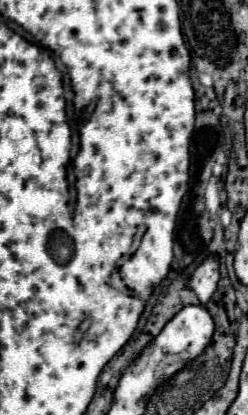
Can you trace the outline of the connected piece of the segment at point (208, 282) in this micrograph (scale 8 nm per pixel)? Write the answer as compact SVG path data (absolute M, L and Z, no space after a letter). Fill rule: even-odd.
M208 255L208 257L196 267L196 271L190 275L188 287L198 295L200 303L204 305L204 303L212 297L212 293L216 291L218 281L220 281L218 255Z

